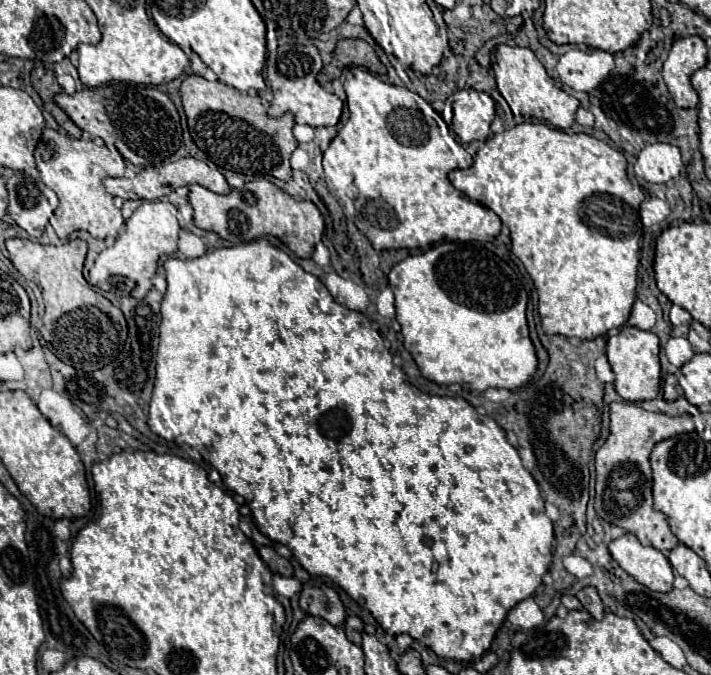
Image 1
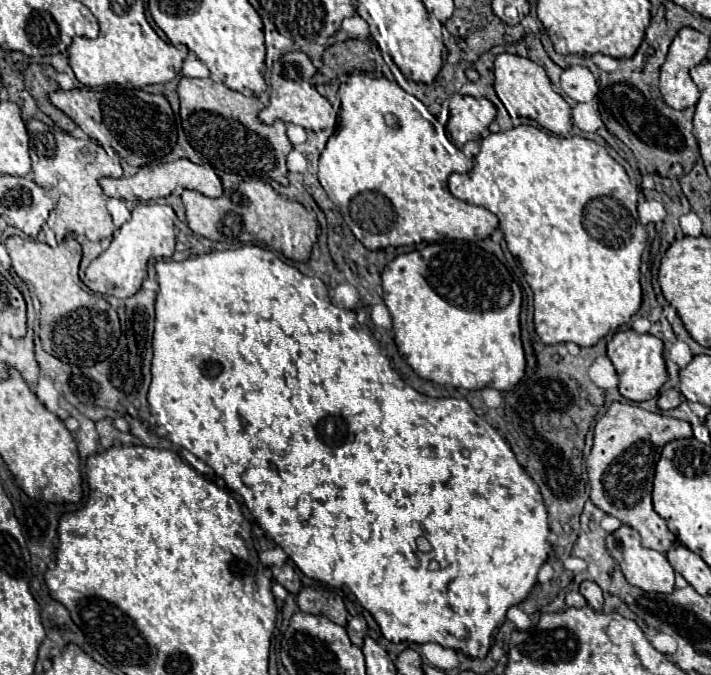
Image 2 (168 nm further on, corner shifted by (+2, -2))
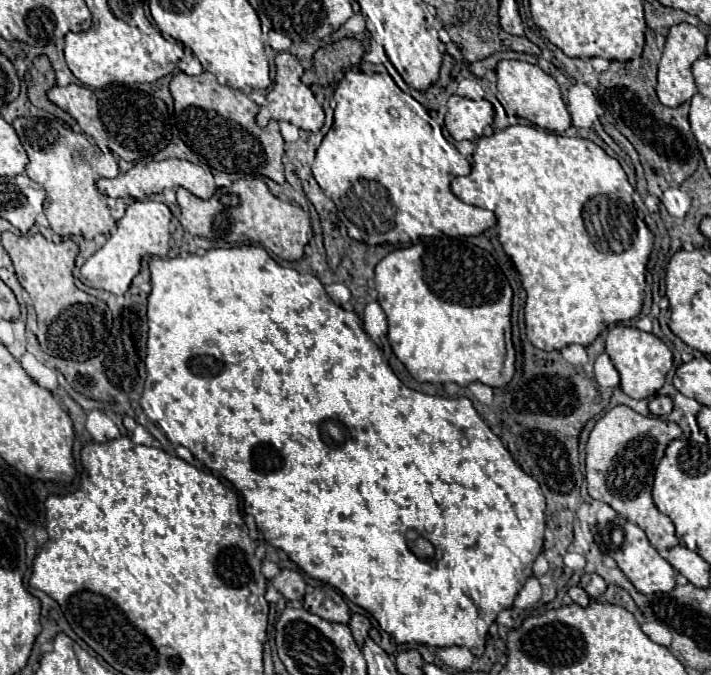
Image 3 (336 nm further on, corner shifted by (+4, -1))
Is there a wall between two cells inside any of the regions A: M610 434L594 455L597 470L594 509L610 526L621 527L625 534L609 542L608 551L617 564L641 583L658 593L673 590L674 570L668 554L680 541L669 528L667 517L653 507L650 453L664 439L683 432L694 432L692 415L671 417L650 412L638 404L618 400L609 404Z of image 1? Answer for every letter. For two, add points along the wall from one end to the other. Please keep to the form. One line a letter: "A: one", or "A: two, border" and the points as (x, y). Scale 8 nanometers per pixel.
A: two, border (626, 532), (632, 532), (643, 544), (657, 548), (666, 555)

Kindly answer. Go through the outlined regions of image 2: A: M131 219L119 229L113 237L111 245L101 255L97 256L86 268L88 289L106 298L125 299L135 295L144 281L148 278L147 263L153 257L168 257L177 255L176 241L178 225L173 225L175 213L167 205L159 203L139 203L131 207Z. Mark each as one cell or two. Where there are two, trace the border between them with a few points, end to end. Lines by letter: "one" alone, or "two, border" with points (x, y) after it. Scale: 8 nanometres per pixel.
A: one

